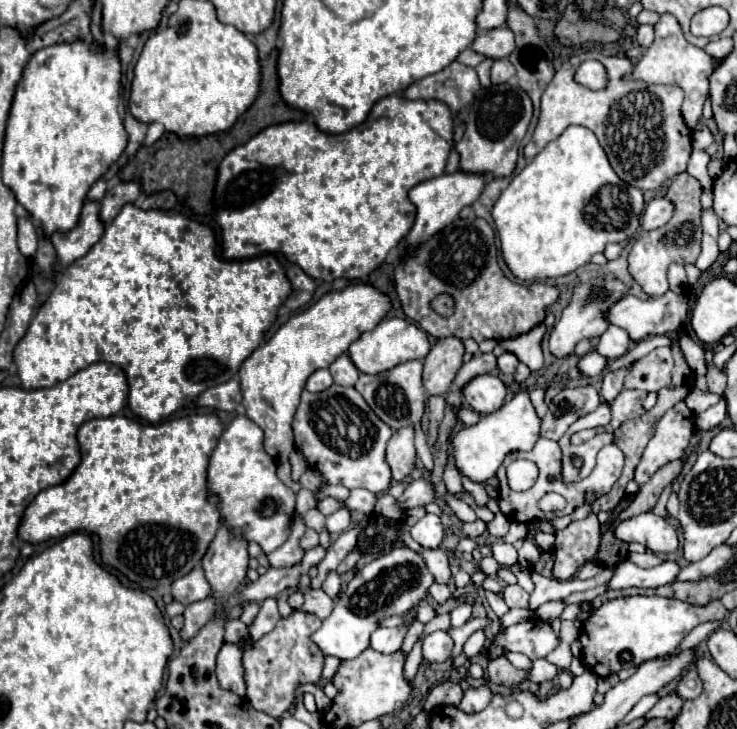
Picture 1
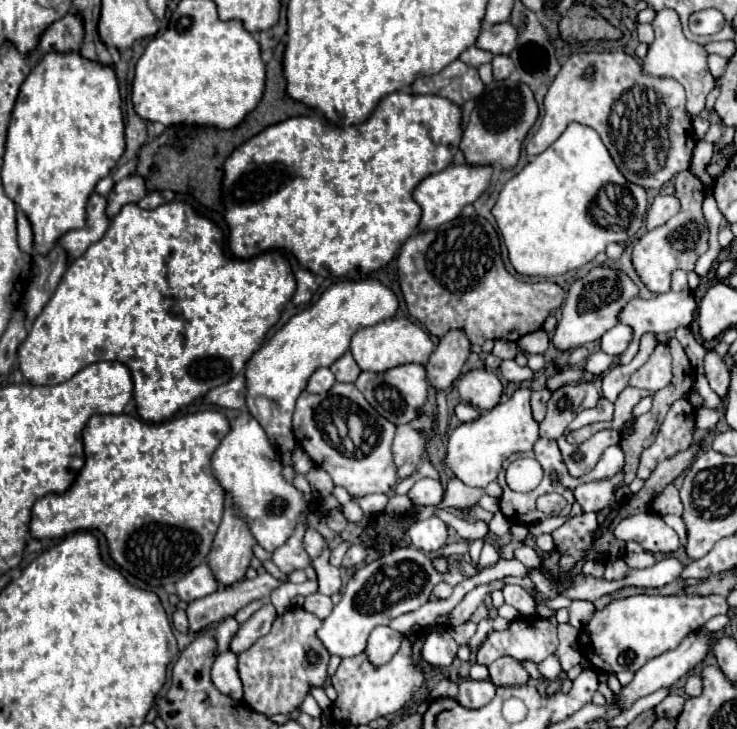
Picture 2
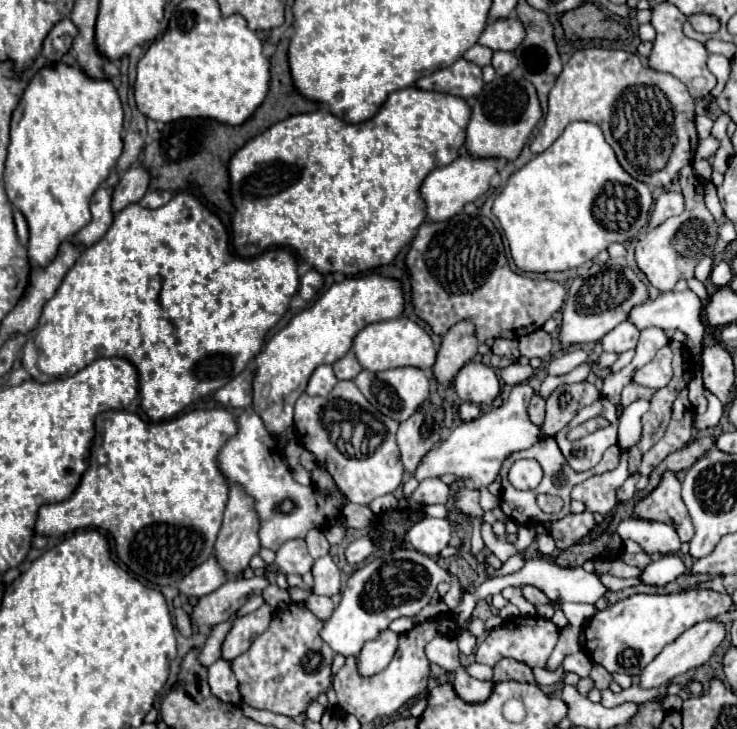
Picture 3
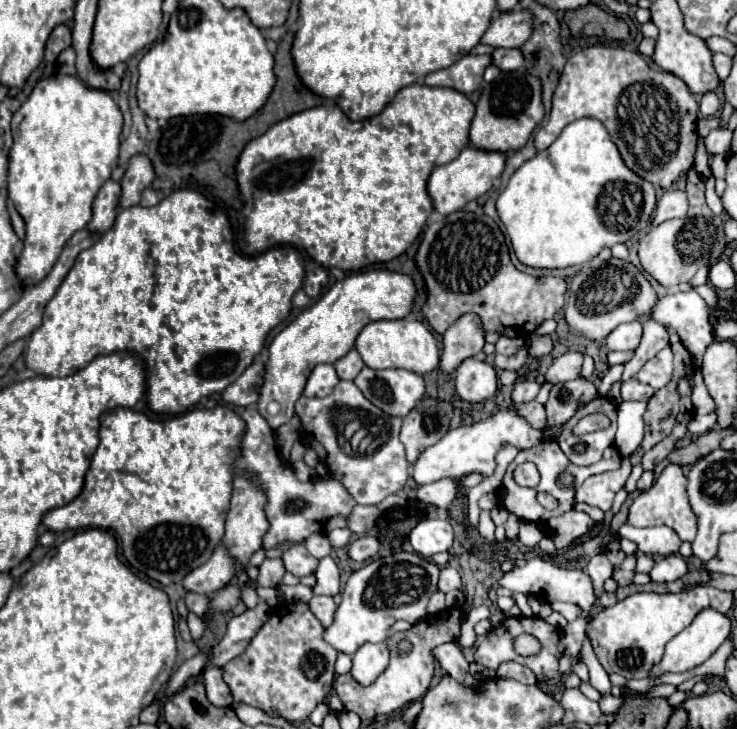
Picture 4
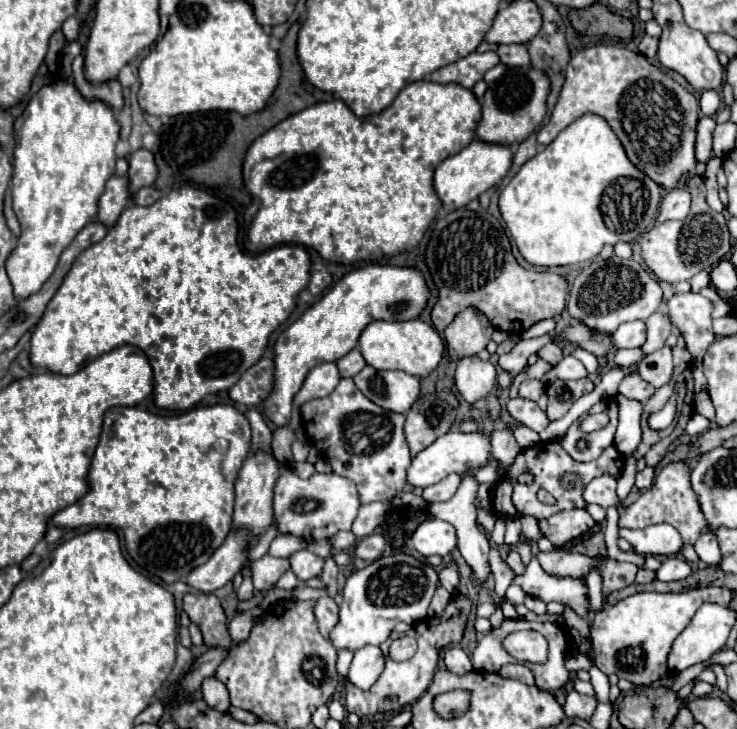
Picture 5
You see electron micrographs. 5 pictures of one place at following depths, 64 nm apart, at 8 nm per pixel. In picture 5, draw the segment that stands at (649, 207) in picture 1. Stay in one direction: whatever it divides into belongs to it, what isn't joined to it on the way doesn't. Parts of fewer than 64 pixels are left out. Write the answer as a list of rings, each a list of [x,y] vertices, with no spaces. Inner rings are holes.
[[[682,188],[668,190],[660,202],[658,222],[682,220],[684,216],[688,216],[688,210],[690,210],[690,192],[682,190]]]

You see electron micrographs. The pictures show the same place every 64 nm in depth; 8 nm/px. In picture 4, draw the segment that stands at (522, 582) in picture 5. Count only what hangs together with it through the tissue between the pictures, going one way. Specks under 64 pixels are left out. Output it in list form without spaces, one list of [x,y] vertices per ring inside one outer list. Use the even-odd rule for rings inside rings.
[[[538,560],[536,564],[526,564],[526,566],[534,566],[534,568],[516,568],[512,572],[502,574],[500,580],[496,580],[490,588],[498,590],[498,588],[508,588],[508,590],[516,590],[516,592],[524,592],[524,594],[532,594],[536,598],[542,598],[546,602],[572,602],[578,604],[582,608],[582,616],[578,622],[588,622],[588,612],[592,610],[594,602],[596,602],[596,592],[594,592],[594,584],[592,578],[580,570],[580,568],[556,568],[550,560]]]

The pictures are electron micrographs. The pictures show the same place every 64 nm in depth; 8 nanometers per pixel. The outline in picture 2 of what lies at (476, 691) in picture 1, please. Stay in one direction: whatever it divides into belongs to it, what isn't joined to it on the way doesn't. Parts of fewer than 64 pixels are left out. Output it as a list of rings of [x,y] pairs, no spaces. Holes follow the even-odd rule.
[[[460,680],[460,706],[482,708],[493,699],[496,686],[490,681]]]

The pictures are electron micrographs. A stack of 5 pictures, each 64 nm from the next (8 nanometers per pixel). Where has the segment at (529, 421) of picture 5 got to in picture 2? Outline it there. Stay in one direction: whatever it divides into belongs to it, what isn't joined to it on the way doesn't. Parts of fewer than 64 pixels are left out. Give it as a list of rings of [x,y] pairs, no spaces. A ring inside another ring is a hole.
[[[548,388],[544,390],[538,390],[538,392],[532,392],[532,414],[538,422],[544,420],[544,412],[546,412],[546,402],[550,400],[552,392]]]

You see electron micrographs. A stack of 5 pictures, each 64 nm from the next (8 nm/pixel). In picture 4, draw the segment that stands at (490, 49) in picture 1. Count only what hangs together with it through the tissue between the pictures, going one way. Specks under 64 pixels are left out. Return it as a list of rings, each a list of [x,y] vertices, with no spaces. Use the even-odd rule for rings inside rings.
[[[526,10],[500,12],[490,22],[490,28],[482,36],[482,44],[492,48],[520,48],[532,34],[532,18]]]

